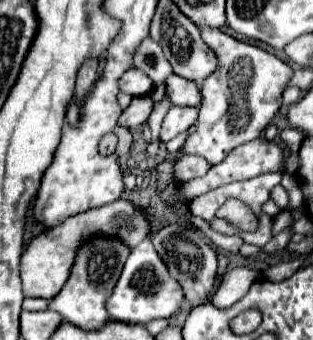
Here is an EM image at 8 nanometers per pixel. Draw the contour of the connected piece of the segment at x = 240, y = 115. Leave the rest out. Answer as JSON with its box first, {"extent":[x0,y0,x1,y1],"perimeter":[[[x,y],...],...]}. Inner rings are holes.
{"extent":[183,26,293,164],"perimeter":[[[203,26],[199,30],[205,44],[217,56],[217,68],[201,84],[203,104],[199,108],[197,130],[189,134],[183,152],[203,156],[209,164],[217,164],[233,148],[261,136],[283,104],[283,90],[289,86],[293,70],[277,56],[241,42],[219,28]]]}

